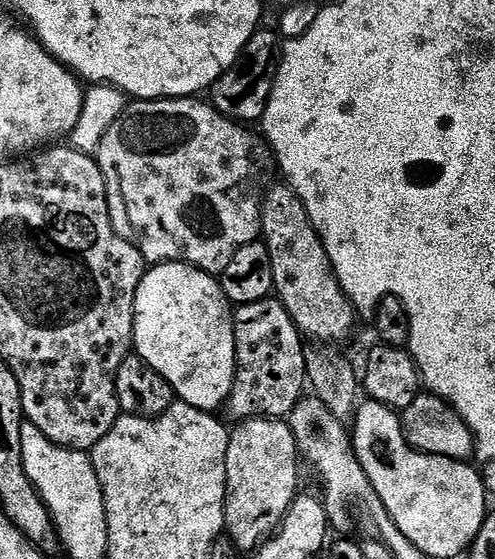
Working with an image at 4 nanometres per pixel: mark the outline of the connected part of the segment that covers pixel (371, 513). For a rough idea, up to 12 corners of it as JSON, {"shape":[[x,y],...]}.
{"shape":[[311,393],[286,417],[300,483],[329,528],[379,532],[386,513],[347,424]]}

